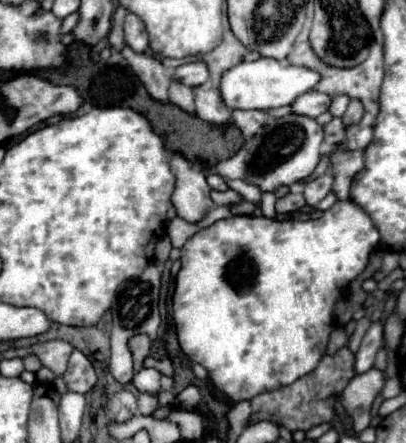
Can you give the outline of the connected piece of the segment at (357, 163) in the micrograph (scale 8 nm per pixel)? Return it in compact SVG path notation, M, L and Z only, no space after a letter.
M335 144L329 150L329 172L333 176L331 192L337 200L349 200L351 178L363 170L361 150L347 150L345 144Z

